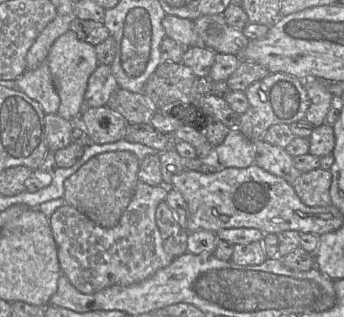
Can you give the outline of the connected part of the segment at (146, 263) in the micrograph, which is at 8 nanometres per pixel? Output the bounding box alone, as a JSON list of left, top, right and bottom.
[48,181,174,294]

